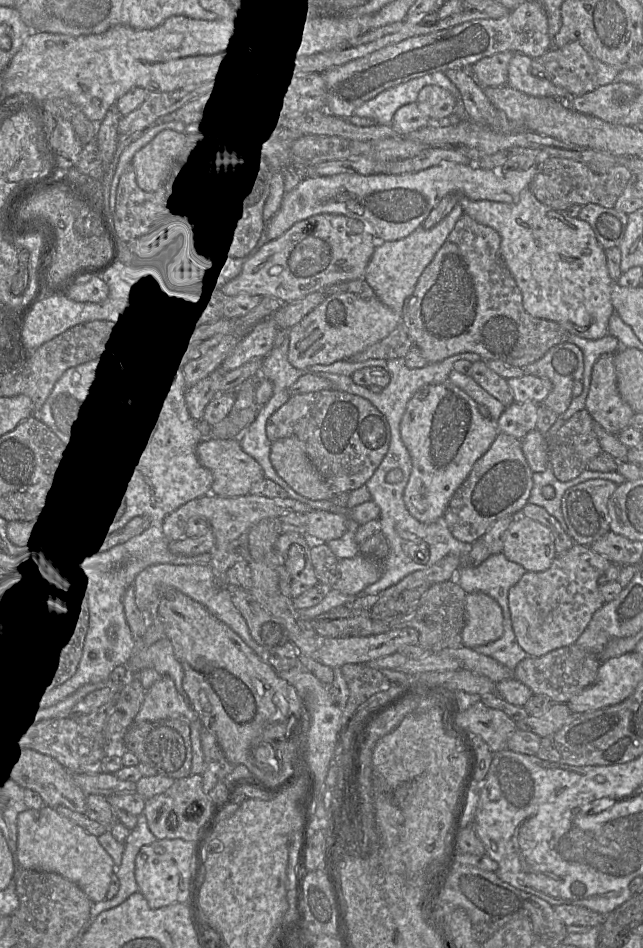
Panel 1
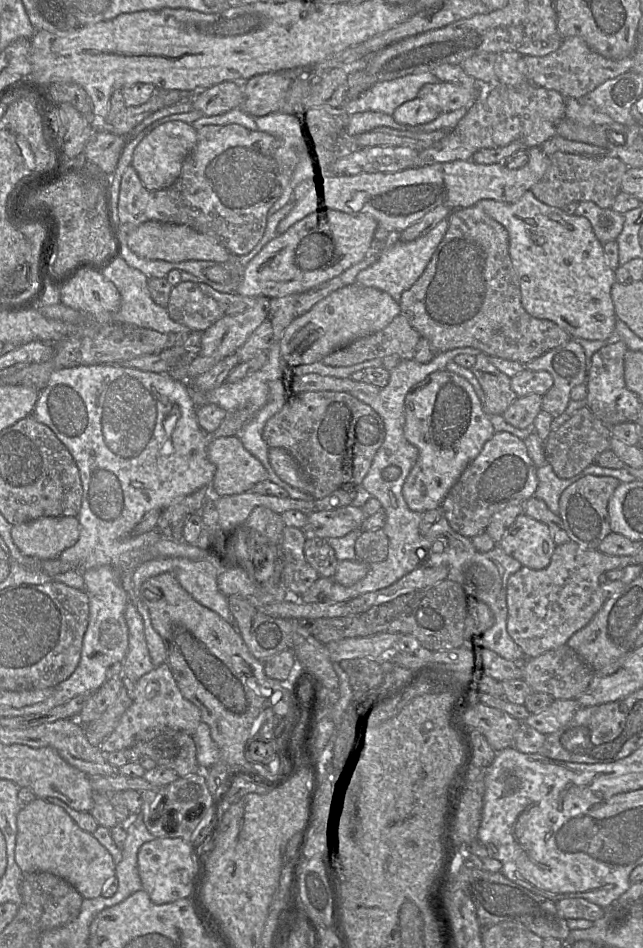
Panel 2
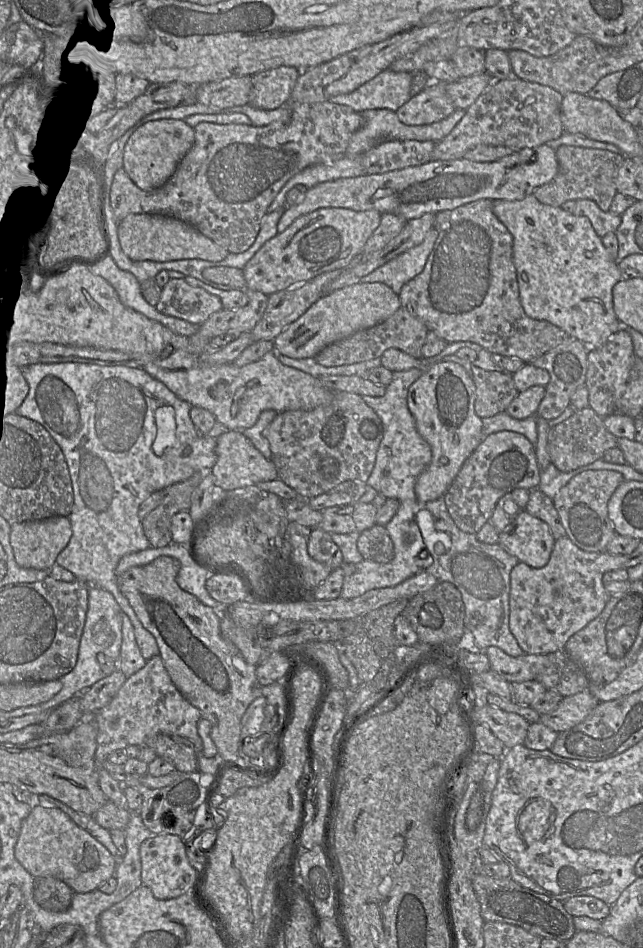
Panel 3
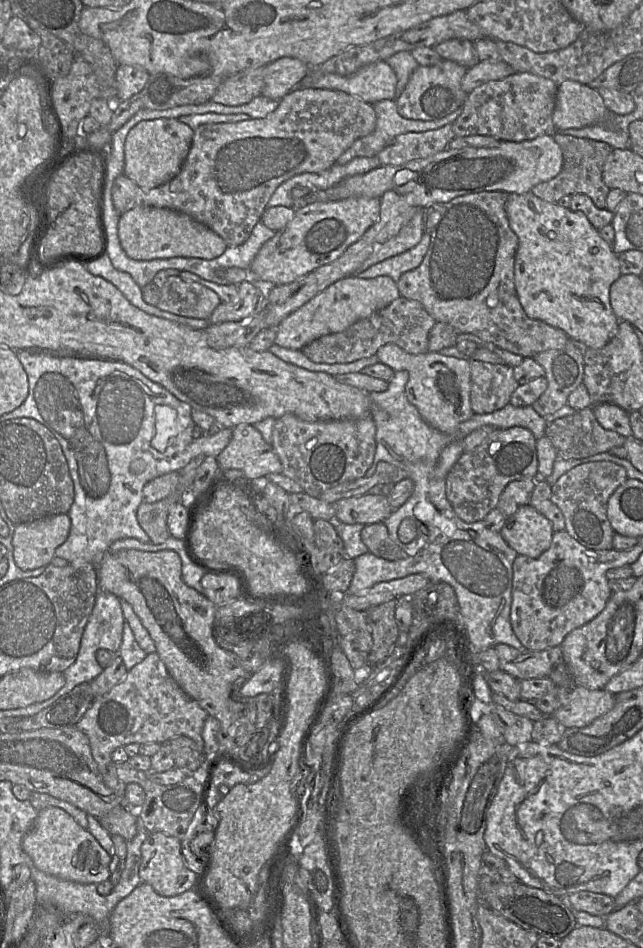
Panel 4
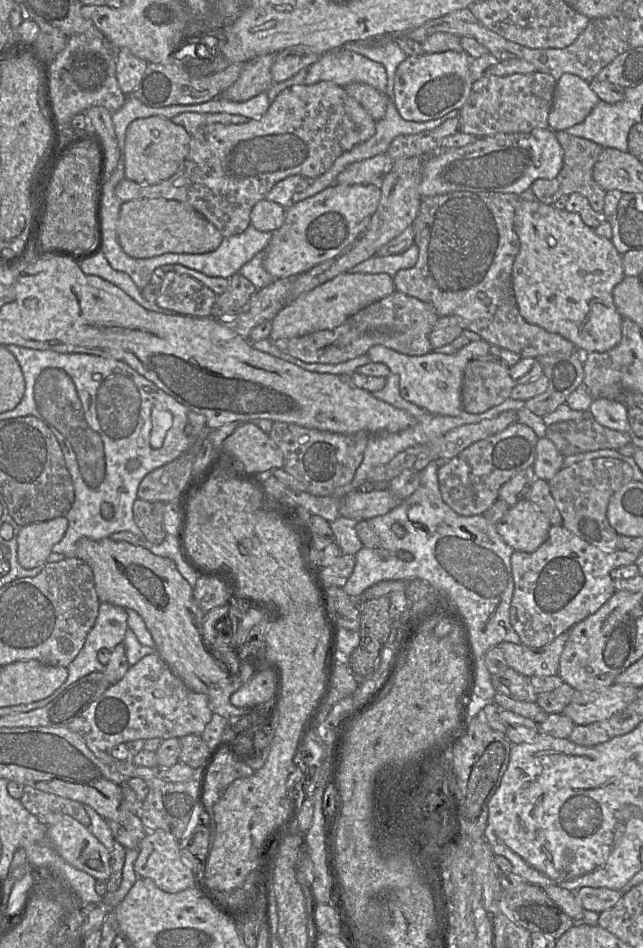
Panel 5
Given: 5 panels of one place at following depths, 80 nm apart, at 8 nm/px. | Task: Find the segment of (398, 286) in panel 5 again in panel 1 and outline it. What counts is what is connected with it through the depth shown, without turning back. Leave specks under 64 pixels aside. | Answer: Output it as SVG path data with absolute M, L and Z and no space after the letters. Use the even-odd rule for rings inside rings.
M463 214L455 224L447 239L435 254L432 261L427 265L421 274L415 289L403 305L401 322L405 326L414 346L417 346L428 364L440 362L452 355L471 352L478 354L482 360L497 360L504 364L524 368L527 365L542 358L549 349L560 343L568 342L570 333L560 324L541 318L532 317L523 307L522 294L516 284L515 279L507 268L500 251L501 237L499 233L491 227L485 226L473 220L467 214Z

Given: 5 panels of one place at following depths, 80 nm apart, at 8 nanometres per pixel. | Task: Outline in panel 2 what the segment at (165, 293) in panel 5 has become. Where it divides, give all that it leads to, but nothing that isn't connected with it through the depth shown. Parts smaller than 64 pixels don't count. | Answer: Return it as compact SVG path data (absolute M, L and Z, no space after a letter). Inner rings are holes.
M189 281L172 287L166 310L173 321L191 331L205 331L224 316L217 302Z

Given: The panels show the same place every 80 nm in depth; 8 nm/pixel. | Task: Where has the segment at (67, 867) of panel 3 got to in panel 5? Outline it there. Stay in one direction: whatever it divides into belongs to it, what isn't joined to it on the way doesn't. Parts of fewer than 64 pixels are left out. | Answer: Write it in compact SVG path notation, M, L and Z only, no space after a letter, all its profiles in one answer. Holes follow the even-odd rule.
M69 815L47 826L47 840L53 849L70 865L96 880L110 877L110 852L90 832L88 827Z

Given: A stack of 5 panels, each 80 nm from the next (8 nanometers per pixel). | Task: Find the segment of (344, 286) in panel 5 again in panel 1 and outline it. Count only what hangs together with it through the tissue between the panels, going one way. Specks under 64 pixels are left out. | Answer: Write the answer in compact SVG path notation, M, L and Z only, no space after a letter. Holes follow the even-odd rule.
M336 293L327 296L288 330L287 359L299 370L345 360L387 337L400 323L399 317L378 298L364 299L353 293Z

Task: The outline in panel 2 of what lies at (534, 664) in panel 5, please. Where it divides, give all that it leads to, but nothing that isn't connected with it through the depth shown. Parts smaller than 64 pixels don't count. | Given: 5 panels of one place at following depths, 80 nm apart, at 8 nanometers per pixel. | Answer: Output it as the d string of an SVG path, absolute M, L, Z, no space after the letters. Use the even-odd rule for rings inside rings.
M474 648L477 668L498 681L507 681L523 678L523 669L528 658L510 661L490 649Z

